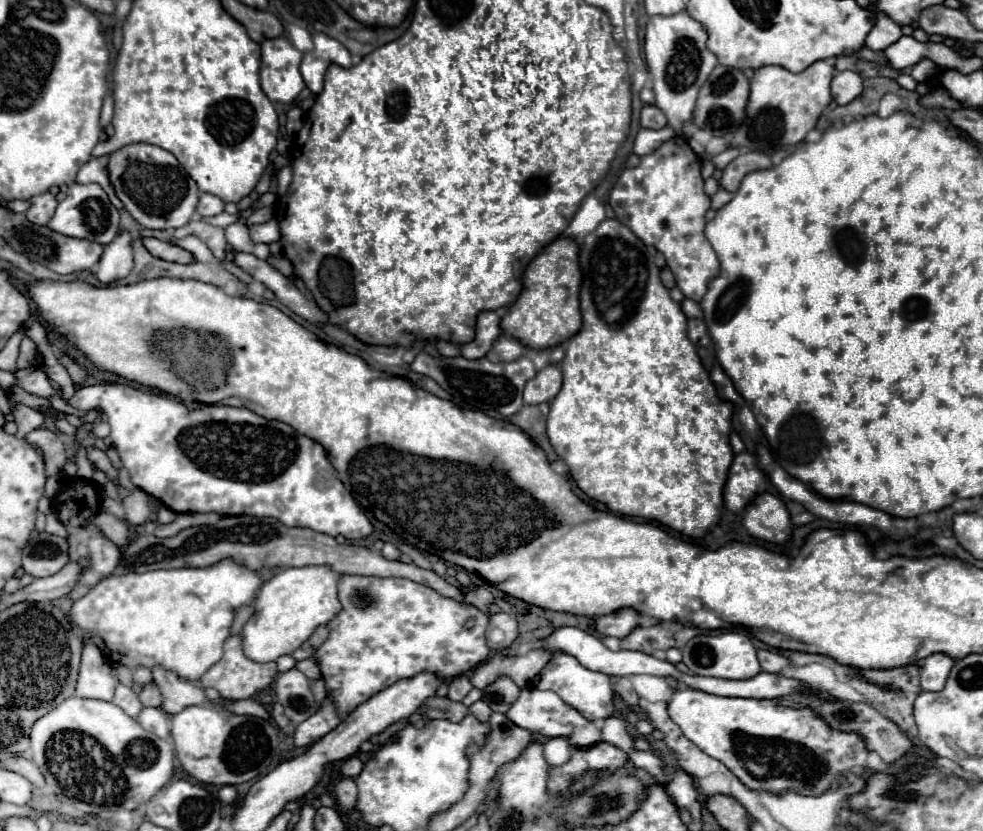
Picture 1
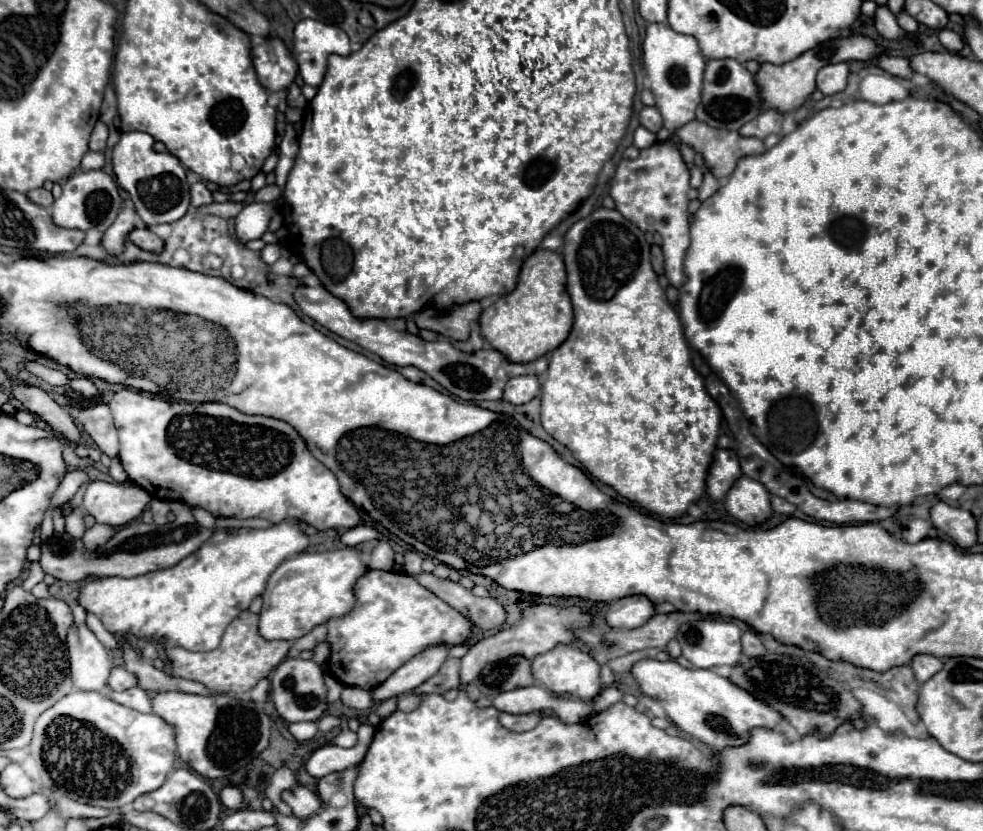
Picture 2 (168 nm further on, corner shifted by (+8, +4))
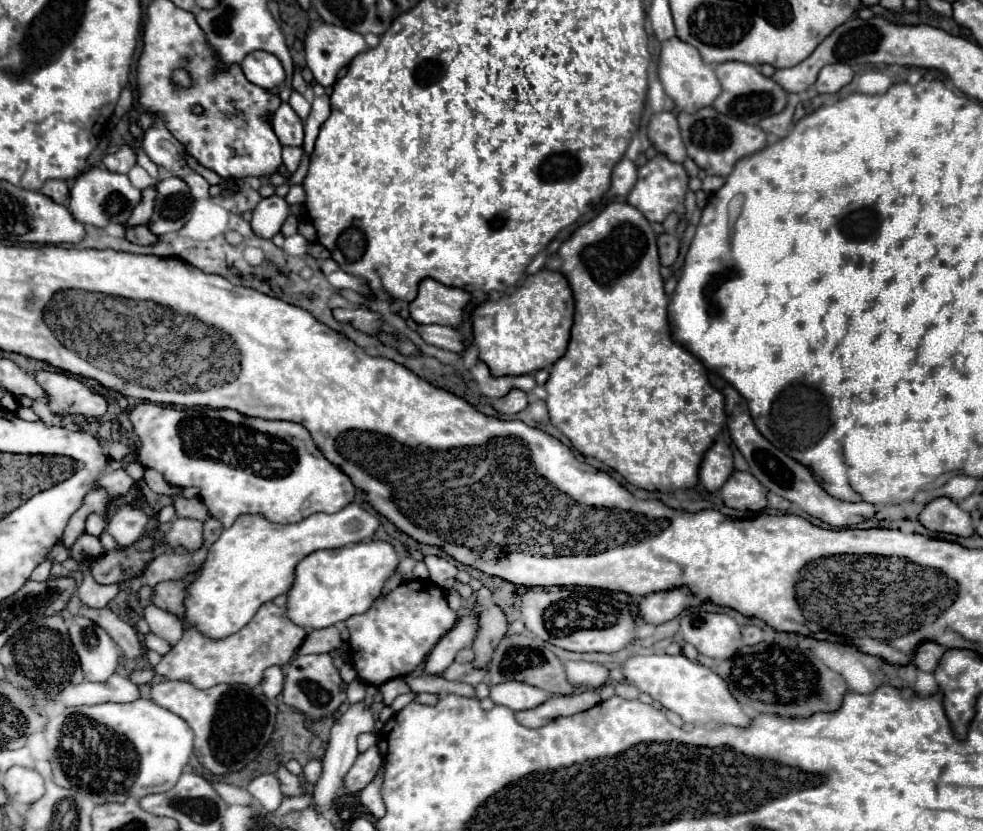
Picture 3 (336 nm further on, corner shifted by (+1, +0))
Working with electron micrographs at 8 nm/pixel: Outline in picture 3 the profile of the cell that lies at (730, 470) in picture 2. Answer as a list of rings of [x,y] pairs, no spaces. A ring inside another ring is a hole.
[[[722,441],[712,443],[712,447],[704,453],[700,471],[698,471],[702,485],[710,493],[714,493],[724,485],[724,481],[730,477],[732,471],[734,471],[734,463],[732,463],[730,447]]]

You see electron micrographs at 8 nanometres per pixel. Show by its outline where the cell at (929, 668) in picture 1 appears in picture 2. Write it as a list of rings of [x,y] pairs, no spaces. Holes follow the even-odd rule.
[[[915,655],[911,661],[911,669],[915,671],[917,681],[925,683],[929,677],[933,677],[937,671],[943,669],[943,661],[933,655]]]

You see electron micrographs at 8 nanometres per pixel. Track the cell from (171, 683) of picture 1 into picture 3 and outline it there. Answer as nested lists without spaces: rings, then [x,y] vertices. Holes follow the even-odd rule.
[[[146,633],[146,635],[144,635],[144,645],[146,645],[146,649],[158,651],[160,655],[166,655],[166,653],[170,651],[170,645],[168,645],[164,639],[156,637],[154,633]]]

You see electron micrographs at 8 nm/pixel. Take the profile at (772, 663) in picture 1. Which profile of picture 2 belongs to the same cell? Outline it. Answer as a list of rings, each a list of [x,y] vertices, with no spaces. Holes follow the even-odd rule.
[[[751,631],[749,633],[743,633],[741,643],[743,643],[743,653],[747,657],[761,657],[761,655],[765,655],[765,647],[759,641],[757,633],[751,633]]]

